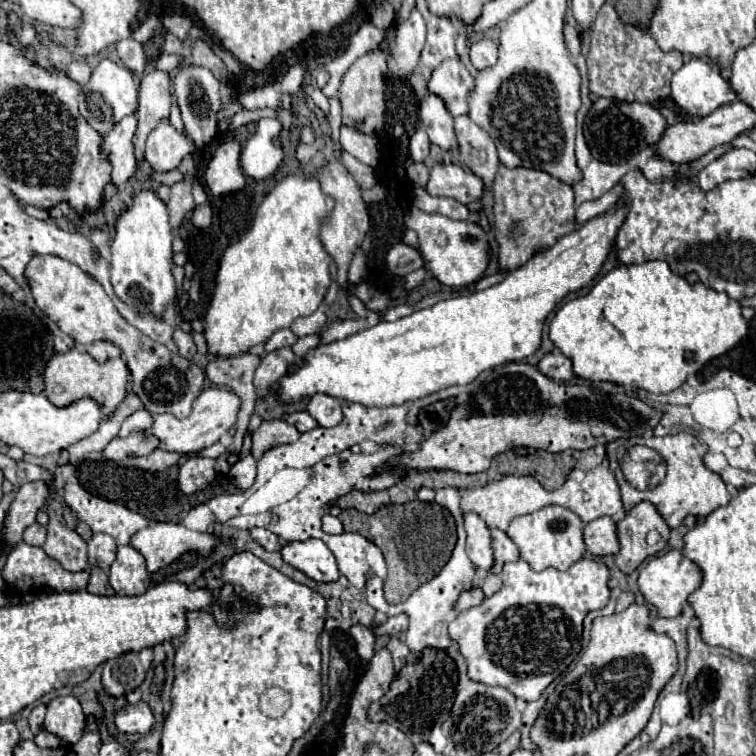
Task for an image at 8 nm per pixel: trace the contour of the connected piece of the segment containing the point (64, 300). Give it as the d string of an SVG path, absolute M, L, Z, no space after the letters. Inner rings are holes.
M36 256L26 268L34 300L76 344L88 346L96 340L108 340L116 344L132 372L132 392L140 396L144 408L156 414L172 414L184 418L190 414L196 396L204 390L204 370L192 360L182 358L178 352L170 352L164 344L158 344L144 336L140 330L130 326L116 310L104 288L90 278L76 264L66 262L58 256Z

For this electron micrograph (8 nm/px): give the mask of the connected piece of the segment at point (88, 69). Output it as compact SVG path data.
M74 60L68 68L66 68L66 74L76 80L78 84L86 84L90 80L90 74L92 74L92 66L90 62L86 60Z

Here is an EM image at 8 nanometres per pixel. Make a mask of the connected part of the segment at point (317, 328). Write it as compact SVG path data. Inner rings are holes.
M316 310L314 314L310 316L304 316L304 318L296 318L290 326L290 330L302 338L302 336L310 336L310 334L320 334L326 326L326 314L322 310Z

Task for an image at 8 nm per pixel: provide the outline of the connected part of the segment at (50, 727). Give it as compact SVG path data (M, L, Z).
M58 696L48 704L44 730L74 746L76 740L80 740L80 736L84 734L84 728L86 718L82 714L80 702L74 696Z

